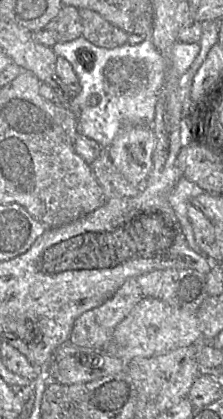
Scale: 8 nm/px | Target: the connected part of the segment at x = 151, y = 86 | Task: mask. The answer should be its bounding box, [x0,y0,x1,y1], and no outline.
[53,36,199,148]

